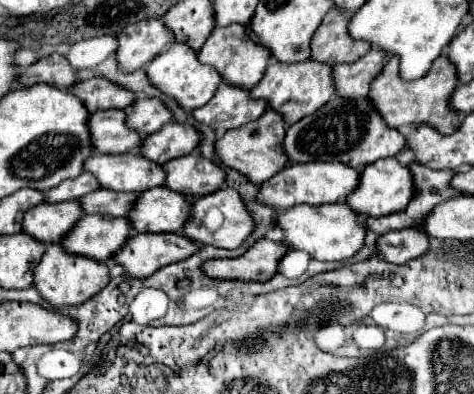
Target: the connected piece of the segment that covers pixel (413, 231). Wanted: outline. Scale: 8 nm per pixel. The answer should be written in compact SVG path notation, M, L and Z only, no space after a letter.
M409 227L409 229L385 233L379 239L377 247L385 261L399 265L427 253L431 247L431 237L423 229Z

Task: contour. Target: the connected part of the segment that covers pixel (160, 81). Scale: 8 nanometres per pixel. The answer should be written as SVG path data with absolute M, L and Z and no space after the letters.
M171 43L161 55L157 55L157 59L153 59L149 63L149 67L145 67L145 73L149 75L149 79L155 87L159 87L163 93L175 97L183 109L197 109L197 107L205 105L215 95L215 91L219 89L219 83L223 81L221 75L217 73L217 69L213 69L211 65L199 63L197 51L193 51L185 43Z

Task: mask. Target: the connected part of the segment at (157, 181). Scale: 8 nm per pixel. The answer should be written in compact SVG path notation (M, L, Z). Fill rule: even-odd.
M99 153L85 163L85 169L97 177L101 187L111 191L143 193L165 183L165 169L159 163L145 159L141 153Z

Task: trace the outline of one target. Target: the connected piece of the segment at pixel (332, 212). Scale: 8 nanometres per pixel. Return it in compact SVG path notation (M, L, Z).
M323 203L323 205L301 205L277 215L277 225L287 233L285 243L291 249L303 249L319 261L345 261L351 259L363 245L367 225L357 211L347 203Z

